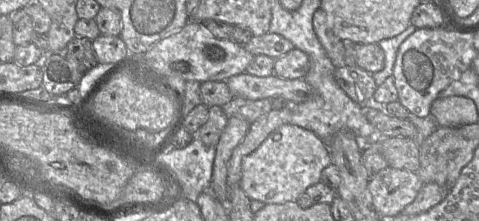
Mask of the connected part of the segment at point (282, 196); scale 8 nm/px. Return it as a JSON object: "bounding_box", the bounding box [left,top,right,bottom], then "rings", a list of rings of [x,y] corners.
{"bounding_box":[240,123,331,205],"rings":[[[290,123],[273,131],[242,162],[240,185],[250,200],[266,205],[297,202],[306,189],[321,181],[322,171],[331,163],[328,145],[314,132]]]}

